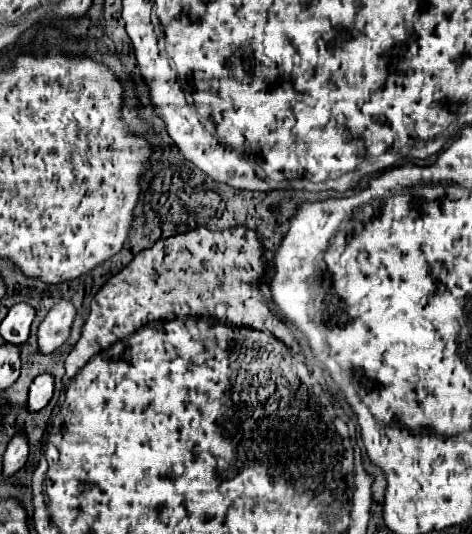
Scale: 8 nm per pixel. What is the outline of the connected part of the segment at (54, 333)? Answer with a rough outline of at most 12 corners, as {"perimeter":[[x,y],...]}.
{"perimeter":[[60,298],[38,328],[44,354],[70,336],[76,306]]}

